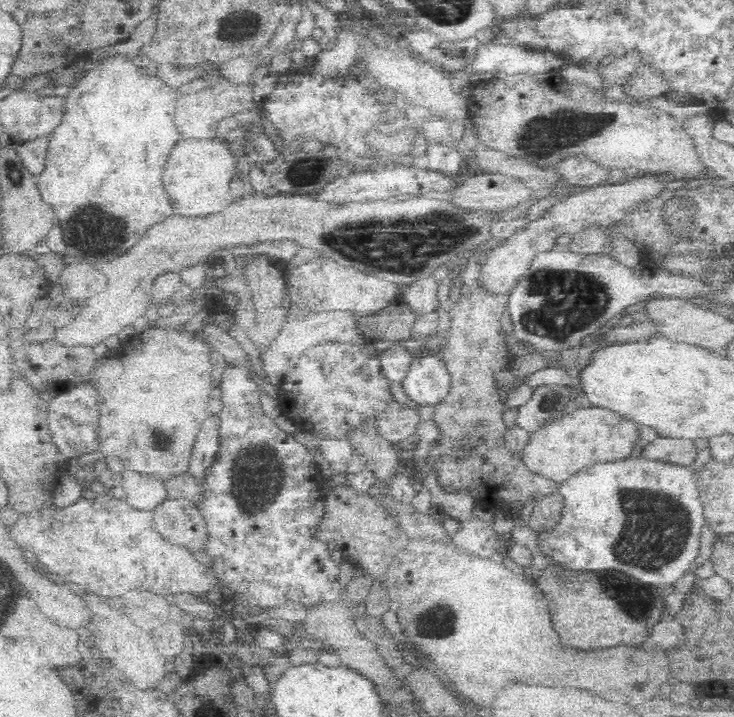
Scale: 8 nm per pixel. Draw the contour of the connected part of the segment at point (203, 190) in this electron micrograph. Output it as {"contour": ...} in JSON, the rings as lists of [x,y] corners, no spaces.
{"contour":[[[196,140],[176,142],[164,166],[164,178],[162,178],[168,194],[172,194],[172,200],[176,200],[174,212],[180,216],[206,216],[218,212],[214,210],[214,206],[226,208],[231,201],[226,188],[230,186],[234,170],[236,170],[236,158],[232,156],[228,144],[222,144],[218,140],[210,140],[206,144],[196,144]]]}

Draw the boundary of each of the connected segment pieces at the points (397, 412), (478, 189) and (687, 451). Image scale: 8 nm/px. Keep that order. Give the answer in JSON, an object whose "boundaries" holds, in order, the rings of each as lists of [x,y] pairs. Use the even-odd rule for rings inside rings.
{"boundaries":[[[[394,401],[384,414],[376,418],[374,425],[382,438],[397,447],[402,440],[410,440],[410,438],[414,440],[420,421],[420,414],[416,408],[412,409],[408,405]]],[[[473,169],[468,172],[478,172],[476,176],[463,178],[464,186],[458,192],[446,196],[456,198],[458,207],[472,211],[504,210],[510,211],[518,204],[530,203],[533,194],[530,187],[524,185],[519,179],[508,175],[490,174]]],[[[656,438],[652,444],[640,445],[638,452],[644,457],[689,467],[696,458],[696,444],[686,438]]]]}

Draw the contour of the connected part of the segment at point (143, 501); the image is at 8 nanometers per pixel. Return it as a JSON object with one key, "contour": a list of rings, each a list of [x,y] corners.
{"contour":[[[122,472],[124,476],[125,499],[130,506],[136,506],[138,510],[154,510],[158,504],[166,501],[167,489],[164,482],[154,475],[138,474],[138,472]]]}

